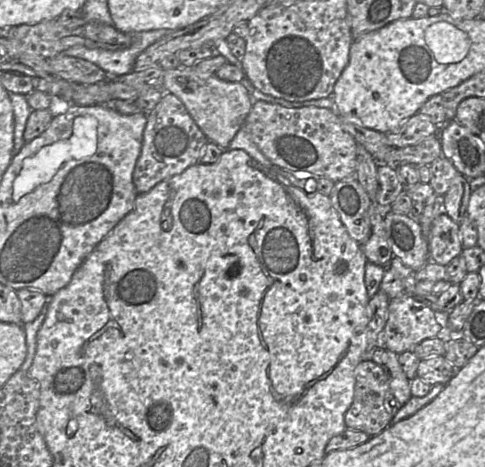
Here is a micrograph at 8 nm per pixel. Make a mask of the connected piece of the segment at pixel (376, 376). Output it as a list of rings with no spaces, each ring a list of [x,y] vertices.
[[[372,360],[361,361],[355,369],[354,397],[344,418],[346,427],[365,432],[373,437],[392,424],[392,419],[400,407],[390,389],[388,375],[384,367]]]

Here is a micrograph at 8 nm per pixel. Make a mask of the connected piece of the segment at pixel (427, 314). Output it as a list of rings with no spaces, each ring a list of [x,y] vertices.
[[[407,294],[393,298],[388,306],[382,345],[397,354],[413,351],[422,341],[436,337],[442,327],[447,327],[448,314],[434,312]]]

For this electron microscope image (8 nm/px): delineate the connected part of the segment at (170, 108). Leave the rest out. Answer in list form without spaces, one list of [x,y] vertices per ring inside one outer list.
[[[165,91],[157,105],[147,113],[141,152],[133,171],[133,183],[137,192],[146,193],[159,182],[198,163],[207,143],[207,137],[183,102],[176,95]]]

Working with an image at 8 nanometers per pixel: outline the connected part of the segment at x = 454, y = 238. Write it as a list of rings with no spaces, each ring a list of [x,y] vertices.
[[[444,212],[433,221],[427,240],[429,260],[442,266],[447,266],[463,250],[459,224]]]

